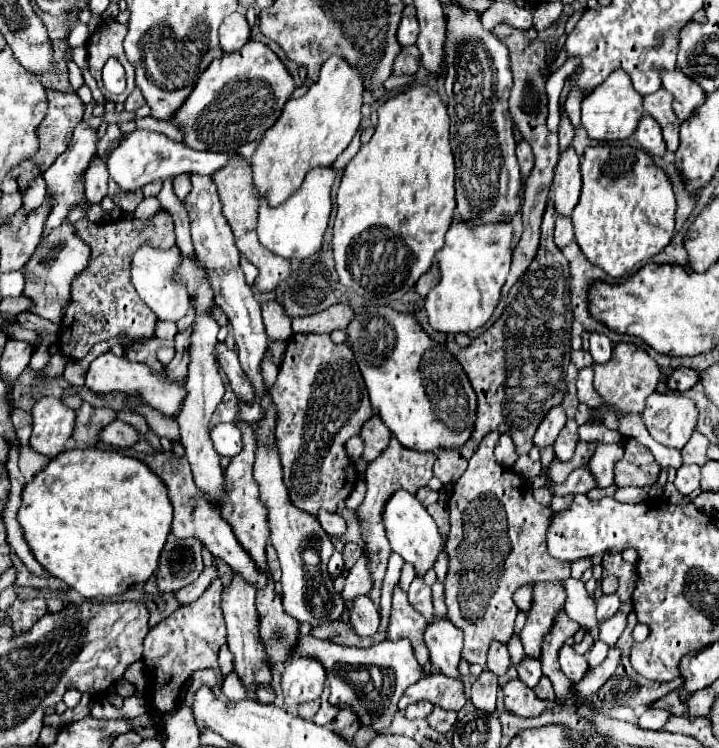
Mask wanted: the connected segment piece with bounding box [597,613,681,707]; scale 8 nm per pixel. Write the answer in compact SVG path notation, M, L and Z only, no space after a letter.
M629 613L627 629L623 631L623 635L617 641L617 647L623 651L621 663L619 663L615 675L597 691L597 695L601 699L607 697L609 701L619 703L619 705L627 705L627 707L631 707L631 701L637 697L637 693L647 695L645 699L657 699L657 697L661 697L661 695L665 695L665 693L669 693L681 685L681 679L659 685L659 683L651 683L651 681L647 681L635 673L635 669L631 667L631 661L629 661L629 649L633 643L631 631L633 631L635 623L637 623L635 613Z

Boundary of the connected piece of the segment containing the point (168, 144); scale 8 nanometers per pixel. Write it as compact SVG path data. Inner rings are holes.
M135 129L135 131L127 133L127 137L113 149L113 153L111 153L109 161L107 161L107 169L109 169L109 177L123 191L137 191L137 189L145 187L151 181L175 177L175 175L181 175L181 173L213 175L217 169L227 165L229 157L231 157L229 153L195 151L195 149L185 147L183 143L179 145L177 141L173 141L173 139L169 139L169 137L161 135L161 133Z

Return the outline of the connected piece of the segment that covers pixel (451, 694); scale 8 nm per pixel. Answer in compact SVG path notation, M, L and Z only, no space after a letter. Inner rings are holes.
M433 673L429 677L421 677L417 683L413 683L403 693L397 707L399 707L399 711L403 711L407 705L417 703L421 699L427 699L433 705L439 705L443 709L453 709L453 711L461 711L463 705L467 703L461 681L445 677L443 673Z

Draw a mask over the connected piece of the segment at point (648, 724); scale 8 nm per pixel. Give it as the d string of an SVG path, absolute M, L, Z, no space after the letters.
M653 709L653 711L645 711L641 717L639 717L639 727L641 729L653 729L653 731L659 731L663 729L663 725L669 721L671 717L671 711L665 711L665 709Z

